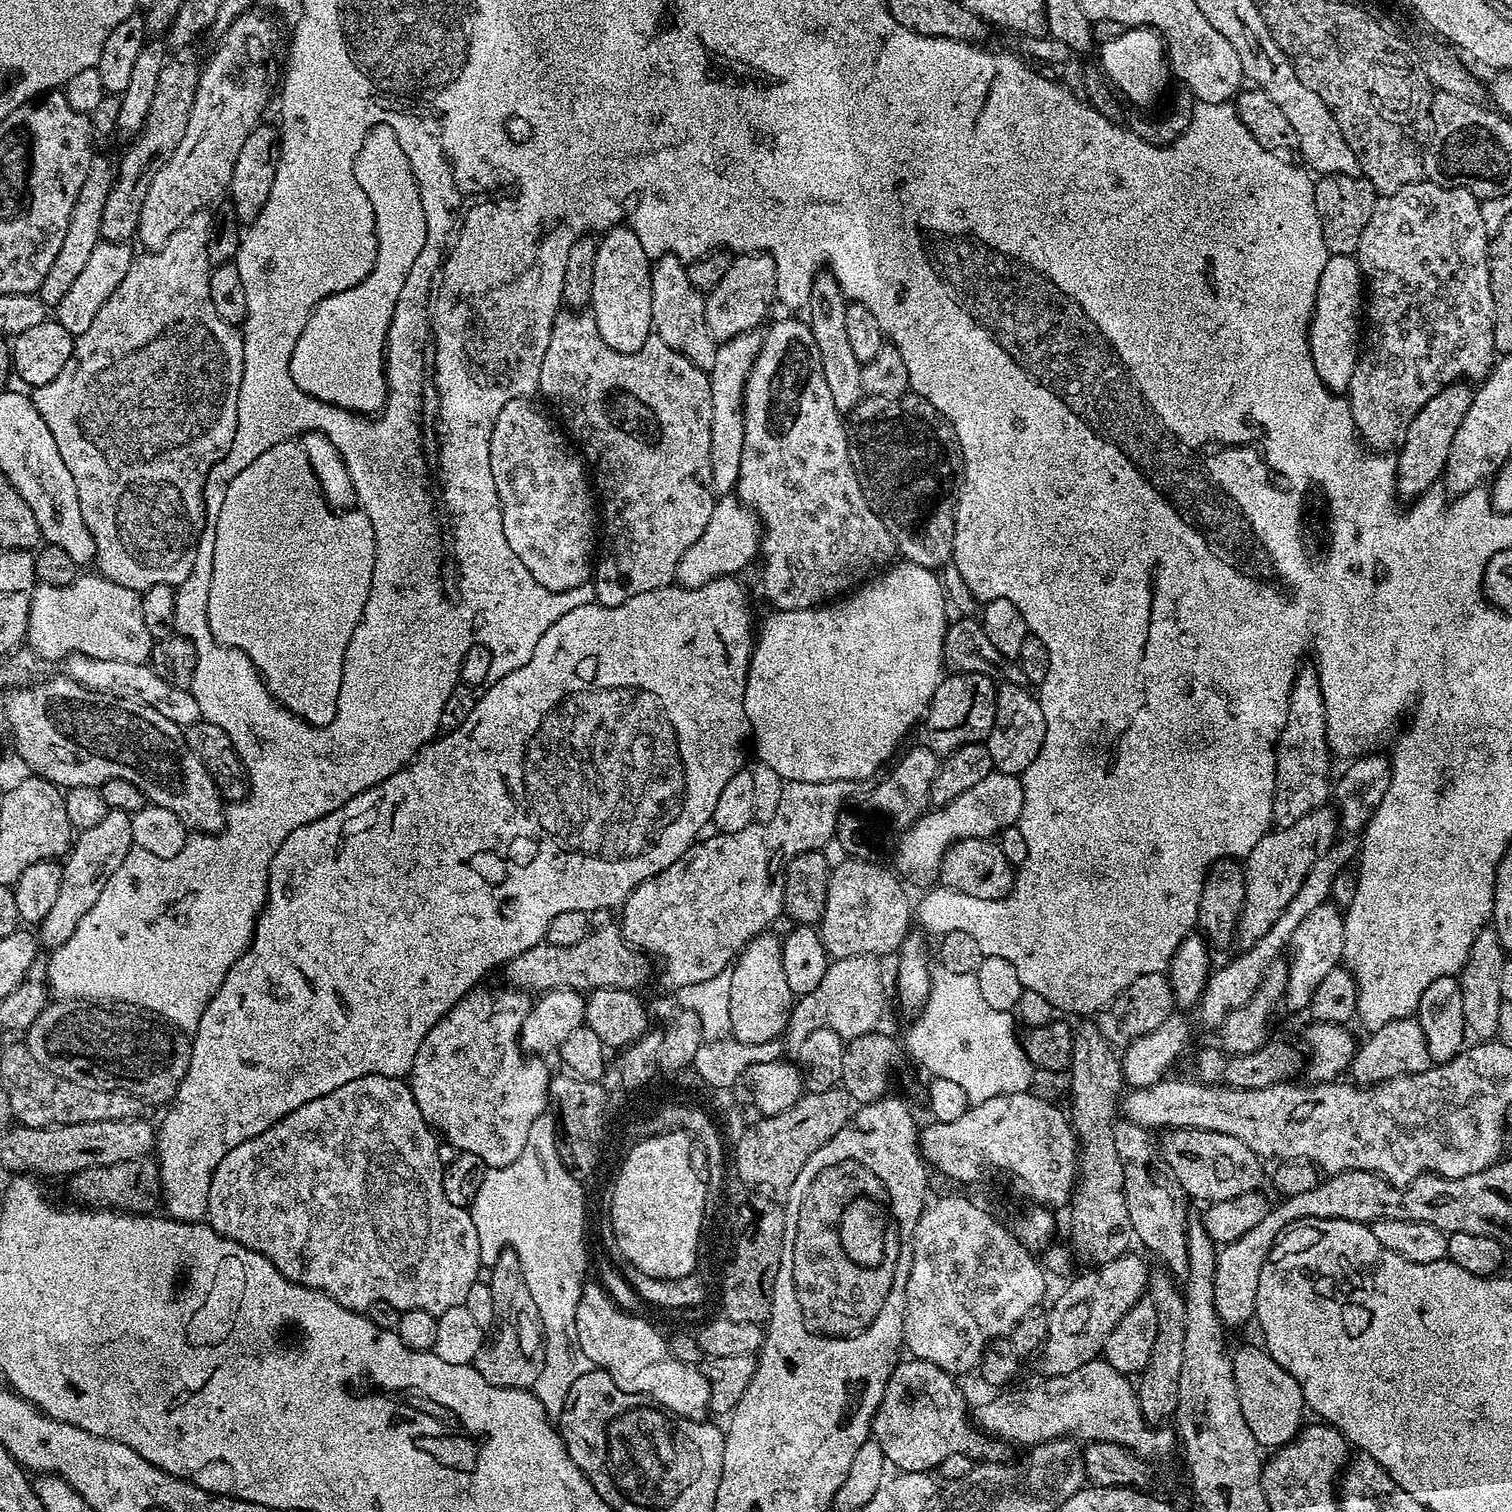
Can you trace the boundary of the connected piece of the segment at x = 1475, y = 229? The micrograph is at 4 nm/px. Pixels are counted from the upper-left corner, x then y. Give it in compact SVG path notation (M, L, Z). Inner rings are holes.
M1424 178L1414 184L1402 186L1402 190L1381 195L1374 206L1374 214L1370 214L1370 222L1366 222L1366 230L1362 230L1362 238L1355 250L1355 258L1360 263L1360 272L1366 281L1366 335L1362 340L1363 351L1356 360L1354 374L1350 378L1346 396L1352 405L1352 417L1356 423L1357 433L1365 445L1372 450L1392 450L1403 444L1406 430L1410 430L1410 422L1448 384L1460 381L1483 381L1492 371L1497 359L1494 342L1494 294L1490 290L1490 270L1488 269L1488 245L1490 234L1482 222L1480 201L1470 190L1461 188L1443 188Z

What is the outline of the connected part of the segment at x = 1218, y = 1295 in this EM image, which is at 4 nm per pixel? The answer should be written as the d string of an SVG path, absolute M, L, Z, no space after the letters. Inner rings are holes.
M1275 1203L1266 1217L1247 1234L1232 1243L1223 1245L1216 1255L1214 1282L1214 1304L1217 1314L1227 1327L1238 1326L1253 1319L1256 1310L1258 1281L1262 1266L1271 1257L1278 1236L1286 1229L1303 1223L1301 1216L1280 1216L1280 1203Z

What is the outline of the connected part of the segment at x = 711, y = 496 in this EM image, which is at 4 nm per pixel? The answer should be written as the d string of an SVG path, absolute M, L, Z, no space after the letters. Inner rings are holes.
M561 310L557 312L556 321L550 330L550 346L546 346L546 358L542 358L542 374L540 375L538 392L560 411L567 435L578 445L579 451L594 477L594 488L598 493L598 508L602 513L602 543L599 545L598 555L594 560L595 603L613 608L638 594L646 594L659 588L669 587L676 579L676 568L680 565L682 554L686 554L686 550L690 550L690 546L694 546L694 542L698 542L702 530L706 530L706 522L710 522L710 514L714 514L714 506L718 499L716 493L712 491L712 474L710 472L712 403L710 402L708 372L694 366L694 362L690 362L690 358L678 354L678 350L670 350L670 346L666 346L666 342L662 342L662 338L658 338L655 334L646 338L642 350L637 352L614 351L610 346L606 346L606 342L602 342L602 334L598 334L598 322L592 316L591 311Z

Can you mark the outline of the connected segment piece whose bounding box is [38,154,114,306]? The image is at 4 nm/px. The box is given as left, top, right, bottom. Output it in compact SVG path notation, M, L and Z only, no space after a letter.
M100 154L93 155L92 165L82 182L82 190L78 190L78 198L74 210L68 219L66 226L66 238L62 242L62 250L58 250L58 258L54 258L54 266L50 274L42 282L38 293L43 304L54 306L70 290L70 285L78 274L82 274L82 269L86 267L86 261L90 259L90 254L94 254L94 246L102 243L100 227L102 226L102 209L106 206L106 197L110 195L112 187L108 184L109 176L114 174L113 165L108 165L100 157Z

